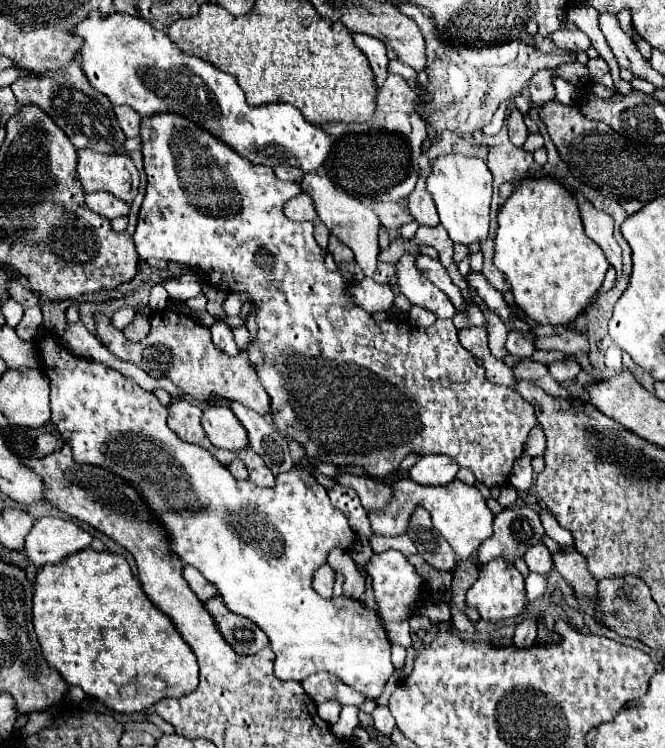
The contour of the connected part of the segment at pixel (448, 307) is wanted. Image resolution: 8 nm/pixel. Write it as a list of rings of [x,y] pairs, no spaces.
[[[404,254],[396,262],[396,274],[398,274],[398,284],[402,294],[406,294],[406,298],[412,304],[428,308],[438,318],[452,318],[456,314],[456,308],[452,306],[450,298],[440,288],[436,288],[430,280],[418,276],[414,258],[416,254]]]

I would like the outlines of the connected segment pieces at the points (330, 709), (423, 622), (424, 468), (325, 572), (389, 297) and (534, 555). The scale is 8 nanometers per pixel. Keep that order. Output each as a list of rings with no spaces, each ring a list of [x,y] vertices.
[[[336,700],[318,704],[318,716],[328,722],[328,724],[336,724],[338,722],[338,714],[340,714],[340,704]]]
[[[422,614],[412,616],[412,618],[408,620],[408,624],[410,624],[412,632],[418,632],[418,630],[430,630],[430,628],[436,628],[436,626],[438,626],[436,622],[428,620],[428,618],[426,618],[426,616],[422,616]]]
[[[422,456],[412,468],[410,468],[410,478],[418,484],[428,484],[428,486],[442,486],[448,484],[456,478],[456,472],[460,466],[456,464],[454,458],[450,456]]]
[[[324,564],[314,572],[314,580],[312,580],[312,588],[322,596],[322,598],[332,598],[332,590],[334,590],[334,570]]]
[[[364,278],[360,284],[354,284],[352,290],[356,296],[356,304],[360,304],[364,310],[368,310],[370,314],[378,312],[378,310],[390,310],[390,306],[394,304],[394,292],[390,284],[378,284],[372,278]]]
[[[544,544],[532,546],[524,554],[524,558],[526,558],[526,564],[528,564],[530,572],[542,572],[542,574],[546,574],[552,568],[552,554],[550,554],[550,550]]]

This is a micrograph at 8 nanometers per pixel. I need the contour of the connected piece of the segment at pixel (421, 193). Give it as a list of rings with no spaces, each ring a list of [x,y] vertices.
[[[422,170],[420,172],[420,178],[418,178],[418,184],[414,188],[414,192],[408,196],[408,210],[410,214],[414,216],[416,222],[420,224],[426,224],[426,226],[436,226],[438,224],[438,214],[436,214],[436,204],[432,202],[432,196],[428,194],[424,182],[428,178],[428,170]]]

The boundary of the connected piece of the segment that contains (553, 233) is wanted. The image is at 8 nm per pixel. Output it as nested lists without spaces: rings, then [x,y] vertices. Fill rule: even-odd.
[[[522,178],[498,210],[494,264],[506,274],[514,302],[540,324],[562,326],[584,312],[610,268],[604,252],[584,234],[580,208],[556,178]]]

